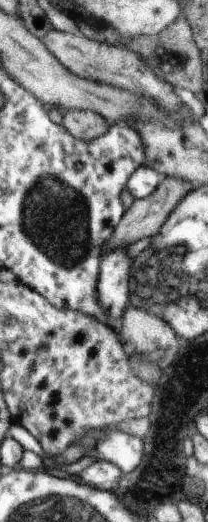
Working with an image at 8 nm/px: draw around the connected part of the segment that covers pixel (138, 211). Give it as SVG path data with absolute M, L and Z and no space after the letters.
M161 176L161 182L154 192L151 192L149 196L145 196L145 198L135 199L131 206L127 208L126 214L122 217L122 221L114 229L111 240L107 240L107 248L104 249L104 252L111 252L113 248L125 249L132 243L143 238L151 238L157 234L163 222L167 219L167 216L177 205L177 202L192 189L189 182L183 182L183 180L177 180L177 178L163 178Z

